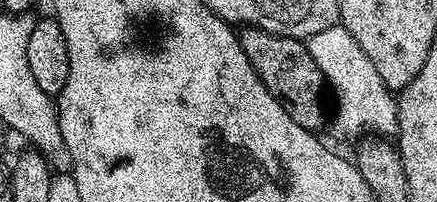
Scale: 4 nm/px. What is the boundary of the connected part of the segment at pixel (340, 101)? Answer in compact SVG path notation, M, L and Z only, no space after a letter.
M337 22L318 34L307 37L308 52L318 70L322 70L327 87L336 95L336 128L344 136L392 134L398 128L398 100L393 89L387 88L366 50L354 42L350 30Z

